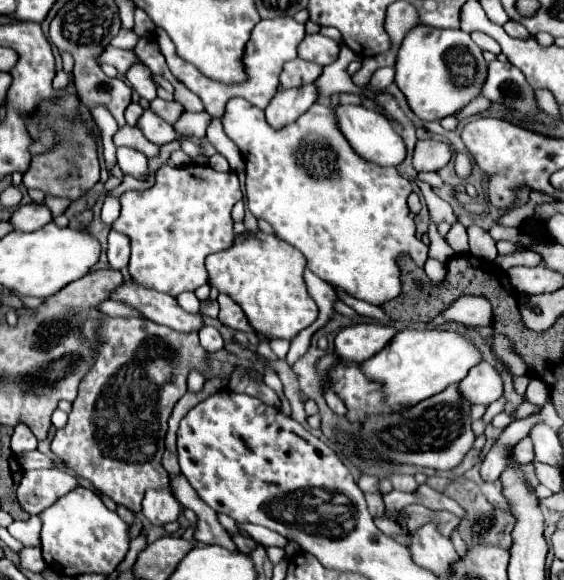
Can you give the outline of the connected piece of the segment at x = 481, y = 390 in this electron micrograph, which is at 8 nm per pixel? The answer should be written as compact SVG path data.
M482 361L470 369L470 373L458 383L460 393L472 399L474 405L490 405L502 395L502 377L494 365Z

